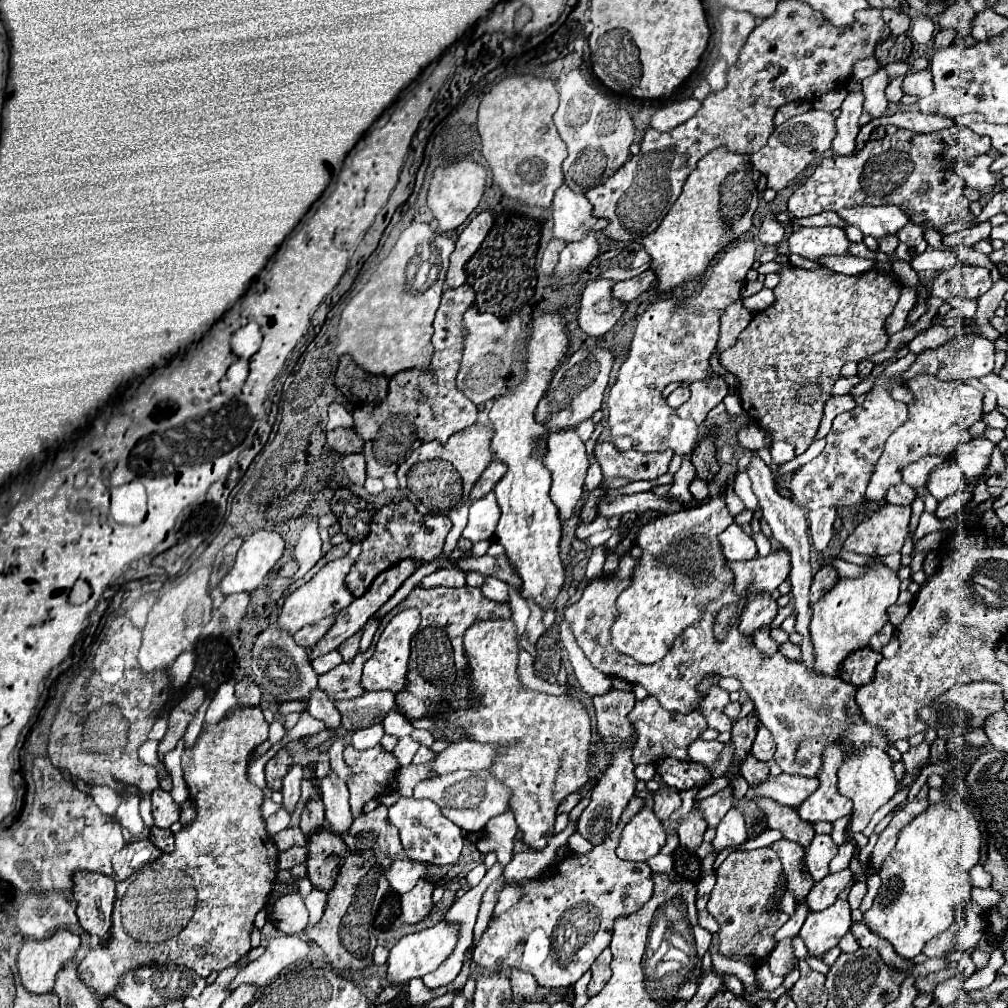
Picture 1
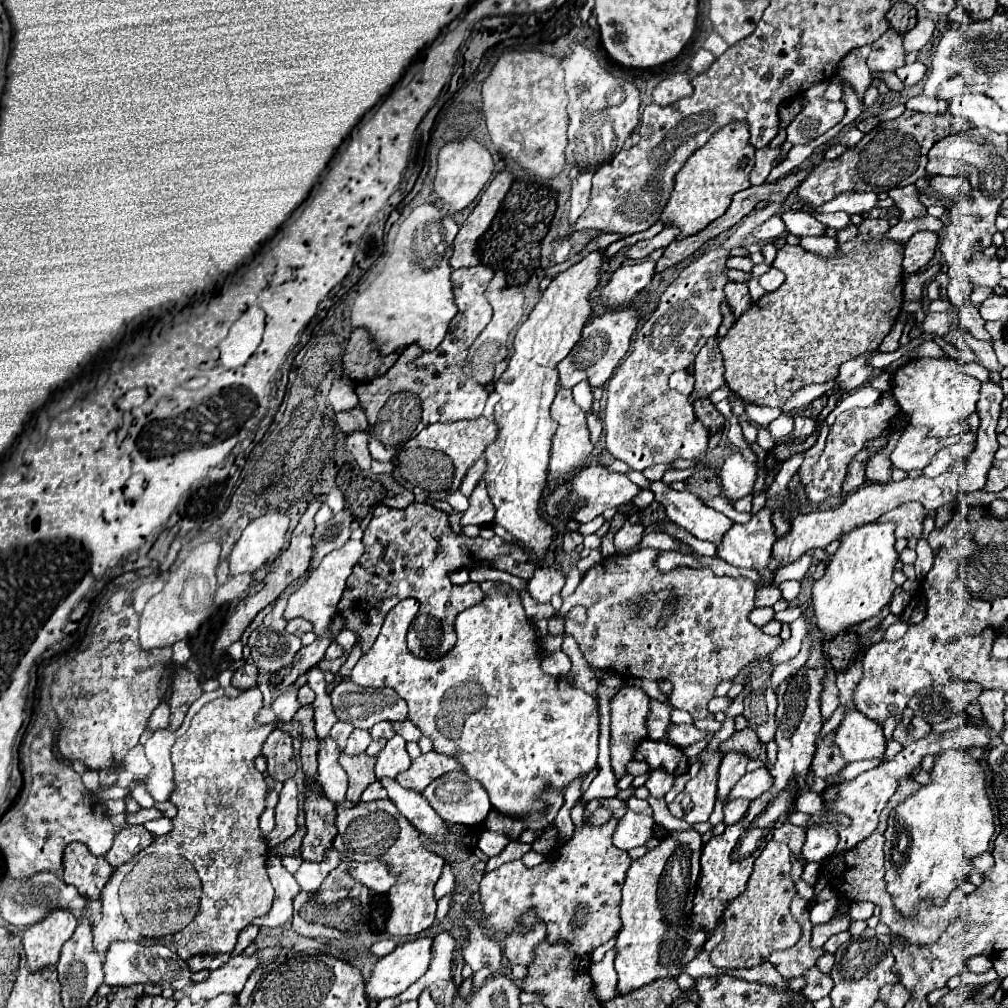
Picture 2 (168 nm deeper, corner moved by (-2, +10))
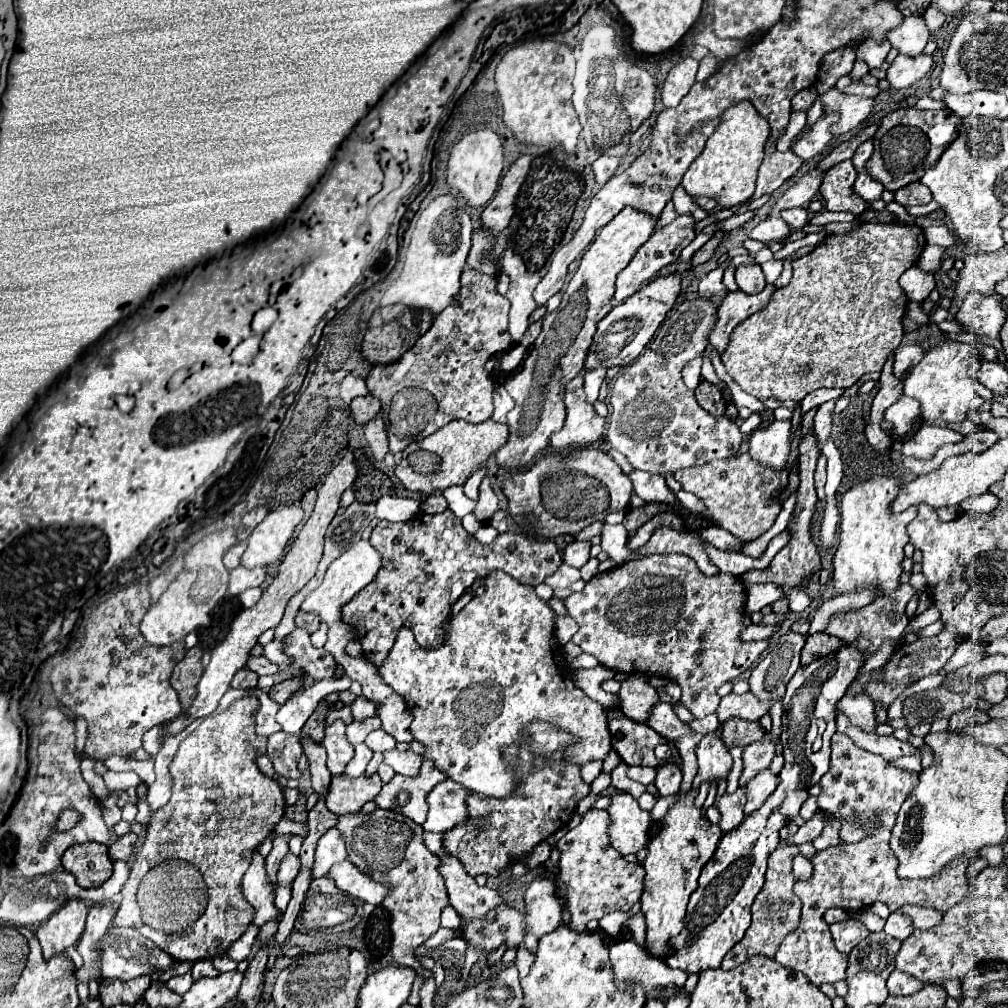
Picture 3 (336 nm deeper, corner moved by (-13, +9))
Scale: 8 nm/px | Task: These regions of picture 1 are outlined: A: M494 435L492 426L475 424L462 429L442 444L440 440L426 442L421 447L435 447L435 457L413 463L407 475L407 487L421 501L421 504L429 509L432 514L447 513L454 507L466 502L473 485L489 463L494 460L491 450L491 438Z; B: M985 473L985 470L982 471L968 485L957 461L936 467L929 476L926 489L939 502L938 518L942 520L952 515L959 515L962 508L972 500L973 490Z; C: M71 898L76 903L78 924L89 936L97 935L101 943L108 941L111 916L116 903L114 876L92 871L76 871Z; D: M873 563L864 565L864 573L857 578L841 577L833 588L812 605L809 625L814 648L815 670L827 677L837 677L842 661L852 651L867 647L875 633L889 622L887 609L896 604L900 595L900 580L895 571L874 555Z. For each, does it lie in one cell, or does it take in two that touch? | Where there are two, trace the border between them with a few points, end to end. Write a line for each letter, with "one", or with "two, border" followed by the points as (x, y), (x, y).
A: one
B: two, border (966, 484), (952, 494), (939, 502)
C: one
D: one

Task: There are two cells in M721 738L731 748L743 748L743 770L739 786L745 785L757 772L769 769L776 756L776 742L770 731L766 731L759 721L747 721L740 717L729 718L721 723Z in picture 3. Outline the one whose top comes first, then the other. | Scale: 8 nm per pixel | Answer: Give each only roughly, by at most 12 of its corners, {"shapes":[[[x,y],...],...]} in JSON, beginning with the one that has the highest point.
{"shapes":[[[740,717],[721,723],[721,738],[728,748],[764,738],[759,721]],[[770,731],[743,748],[739,786],[769,769],[776,756]]]}

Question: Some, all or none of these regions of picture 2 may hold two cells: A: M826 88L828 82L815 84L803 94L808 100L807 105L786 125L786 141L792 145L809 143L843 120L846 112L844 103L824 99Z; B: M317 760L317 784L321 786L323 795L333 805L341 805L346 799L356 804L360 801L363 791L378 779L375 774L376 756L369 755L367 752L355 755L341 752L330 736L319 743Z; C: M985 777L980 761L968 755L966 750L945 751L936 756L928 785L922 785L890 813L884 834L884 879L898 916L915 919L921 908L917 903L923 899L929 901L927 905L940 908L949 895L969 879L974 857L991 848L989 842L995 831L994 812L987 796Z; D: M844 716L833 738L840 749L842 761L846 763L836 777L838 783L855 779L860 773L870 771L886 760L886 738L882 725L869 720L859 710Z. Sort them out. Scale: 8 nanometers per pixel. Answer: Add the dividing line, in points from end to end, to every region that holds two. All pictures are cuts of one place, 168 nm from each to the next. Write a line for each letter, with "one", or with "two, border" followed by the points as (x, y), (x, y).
A: one
B: two, border (341, 752), (337, 760), (347, 776), (346, 798)
C: one
D: two, border (879, 762), (873, 759), (863, 759), (846, 764)

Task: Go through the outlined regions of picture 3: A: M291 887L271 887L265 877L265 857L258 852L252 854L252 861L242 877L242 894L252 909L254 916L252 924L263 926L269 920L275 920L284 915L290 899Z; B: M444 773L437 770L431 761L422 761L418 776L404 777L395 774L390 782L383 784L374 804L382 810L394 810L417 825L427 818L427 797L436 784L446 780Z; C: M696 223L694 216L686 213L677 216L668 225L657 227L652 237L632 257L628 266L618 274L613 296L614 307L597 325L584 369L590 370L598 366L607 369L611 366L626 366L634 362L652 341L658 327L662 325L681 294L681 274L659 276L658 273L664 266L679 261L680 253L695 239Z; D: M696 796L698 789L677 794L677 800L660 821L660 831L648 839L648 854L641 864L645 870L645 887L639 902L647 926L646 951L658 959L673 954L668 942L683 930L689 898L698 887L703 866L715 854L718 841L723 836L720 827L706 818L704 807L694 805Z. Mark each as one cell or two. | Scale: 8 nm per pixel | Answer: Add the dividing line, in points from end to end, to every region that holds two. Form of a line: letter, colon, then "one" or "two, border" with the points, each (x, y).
A: two, border (274, 888), (273, 905), (280, 915)
B: one
C: two, border (657, 275), (653, 276), (624, 301), (614, 305)
D: one

